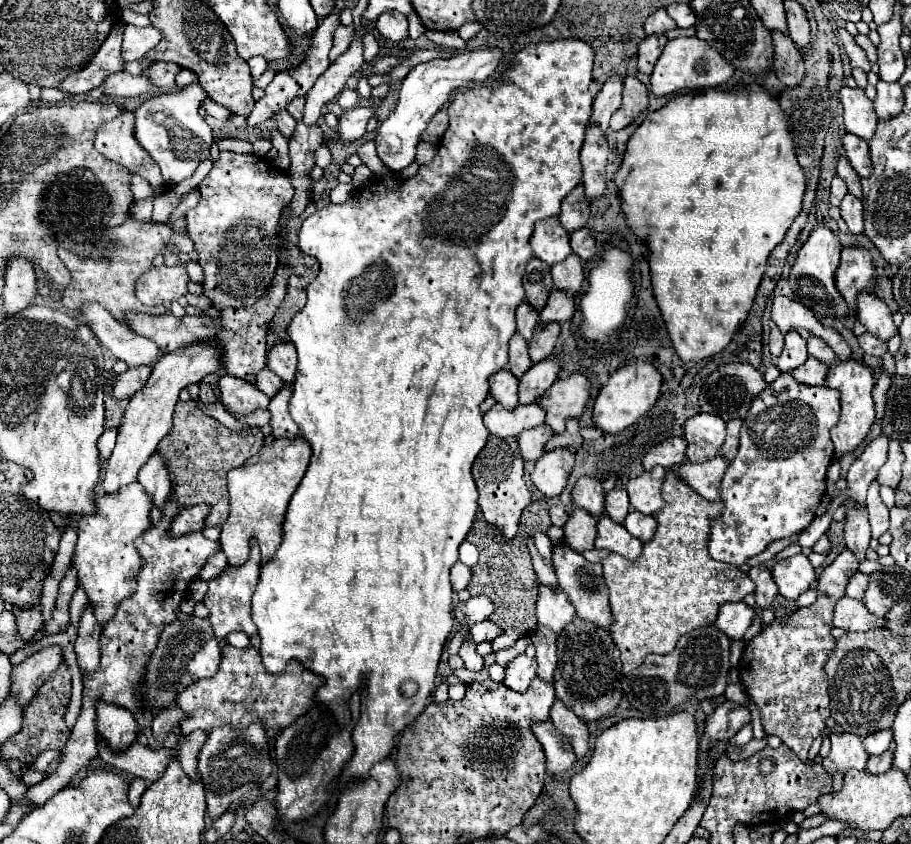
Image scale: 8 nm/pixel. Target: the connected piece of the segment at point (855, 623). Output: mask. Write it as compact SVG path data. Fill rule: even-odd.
M841 597L835 607L833 625L845 631L869 631L875 627L883 627L883 619L867 613L861 601L851 597Z

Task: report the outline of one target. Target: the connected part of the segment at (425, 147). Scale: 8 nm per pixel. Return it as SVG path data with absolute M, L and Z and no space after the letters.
M421 141L421 143L417 145L417 157L415 157L415 161L417 161L419 165L425 165L425 163L429 163L429 161L435 157L435 153L437 153L437 147L435 147L435 145Z

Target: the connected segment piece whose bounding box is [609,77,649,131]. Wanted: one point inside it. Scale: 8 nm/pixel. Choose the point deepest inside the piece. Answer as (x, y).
(635, 97)

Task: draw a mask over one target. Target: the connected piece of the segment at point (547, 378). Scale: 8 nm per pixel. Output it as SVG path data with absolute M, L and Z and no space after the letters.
M547 357L535 365L519 379L519 403L537 401L543 391L547 391L561 371L561 361L555 357Z

